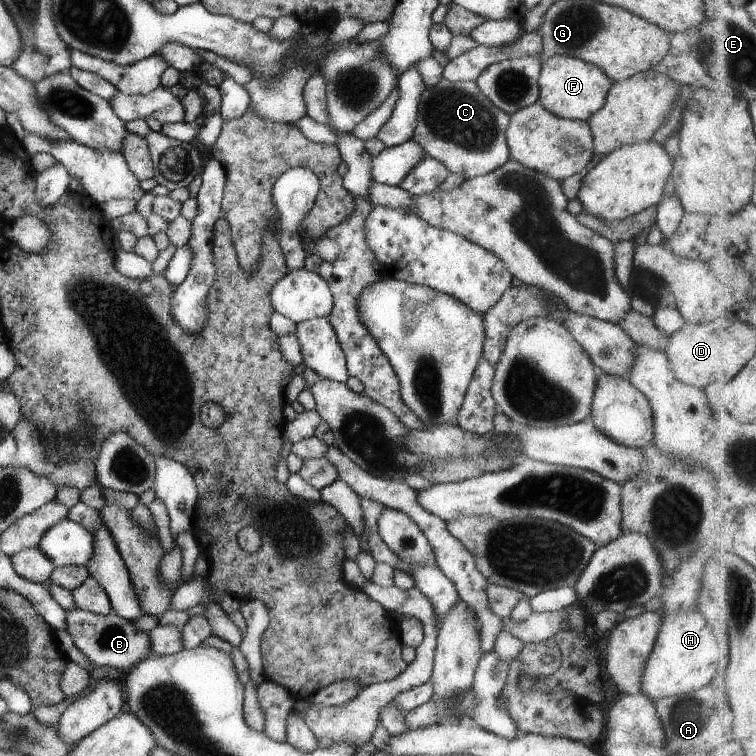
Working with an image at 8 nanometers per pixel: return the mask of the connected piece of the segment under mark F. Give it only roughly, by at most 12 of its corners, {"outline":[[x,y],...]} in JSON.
{"outline":[[571,56],[541,62],[538,102],[586,121],[612,81]]}

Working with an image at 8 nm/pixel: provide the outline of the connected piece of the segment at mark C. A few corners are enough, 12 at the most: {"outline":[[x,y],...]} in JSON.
{"outline":[[474,81],[424,86],[410,140],[469,180],[510,158]]}

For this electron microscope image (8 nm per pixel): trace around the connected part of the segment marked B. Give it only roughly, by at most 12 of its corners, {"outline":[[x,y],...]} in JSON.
{"outline":[[65,612],[89,662],[115,672],[151,653],[147,632],[113,613]]}

